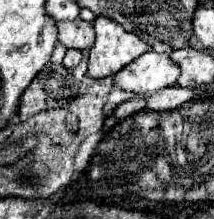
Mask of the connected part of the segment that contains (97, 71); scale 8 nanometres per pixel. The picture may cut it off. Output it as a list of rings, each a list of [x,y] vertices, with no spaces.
[[[104,16],[94,20],[94,30],[96,42],[88,58],[88,74],[94,78],[112,76],[134,62],[140,54],[152,50],[146,42]]]

